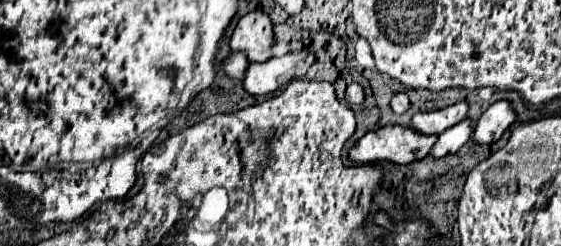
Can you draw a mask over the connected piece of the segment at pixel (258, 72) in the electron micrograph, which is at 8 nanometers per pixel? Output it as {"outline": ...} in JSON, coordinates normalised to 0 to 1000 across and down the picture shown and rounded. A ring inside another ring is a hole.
{"outline":[[[554,207],[512,215],[504,232],[483,232],[469,256],[444,256],[433,321],[433,354],[447,386],[476,386],[504,362],[515,329],[544,313],[547,280],[561,248]]]}

